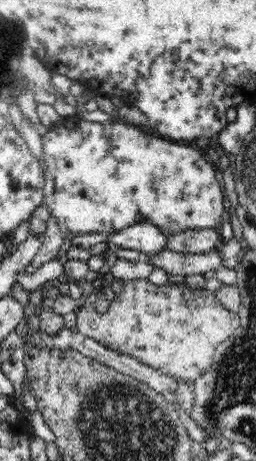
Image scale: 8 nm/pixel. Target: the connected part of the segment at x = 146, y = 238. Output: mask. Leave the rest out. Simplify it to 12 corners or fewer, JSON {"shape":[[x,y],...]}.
{"shape":[[152,222],[110,234],[108,243],[150,256],[166,248]]}

